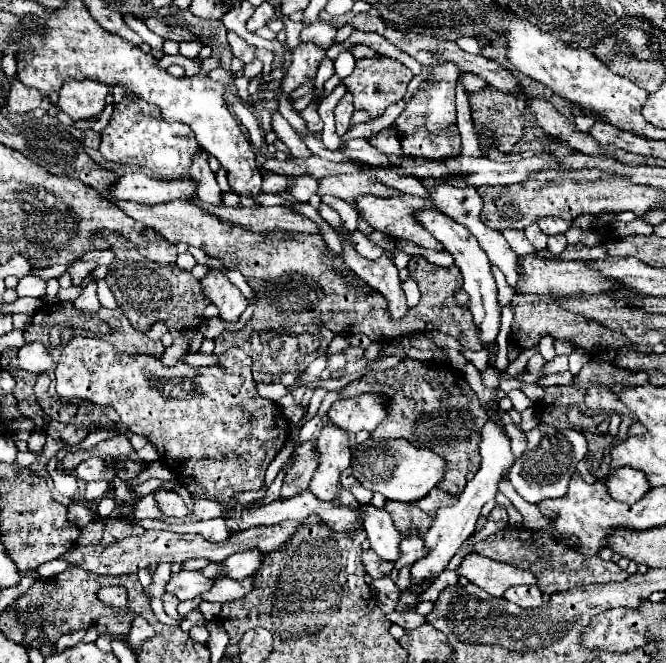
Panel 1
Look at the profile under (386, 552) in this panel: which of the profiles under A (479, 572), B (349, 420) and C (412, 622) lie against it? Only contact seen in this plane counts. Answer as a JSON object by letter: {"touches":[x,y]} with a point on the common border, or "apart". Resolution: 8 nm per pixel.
{"A":"apart","B":"apart","C":"apart"}

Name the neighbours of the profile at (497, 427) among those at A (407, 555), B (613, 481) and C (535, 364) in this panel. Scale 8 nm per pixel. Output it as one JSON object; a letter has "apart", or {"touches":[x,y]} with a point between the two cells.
{"A":{"touches":[426,551]},"B":"apart","C":"apart"}

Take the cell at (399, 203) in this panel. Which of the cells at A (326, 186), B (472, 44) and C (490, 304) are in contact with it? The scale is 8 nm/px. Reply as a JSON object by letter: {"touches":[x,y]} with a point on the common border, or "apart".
{"A":{"touches":[375,196]},"B":"apart","C":{"touches":[426,228]}}

